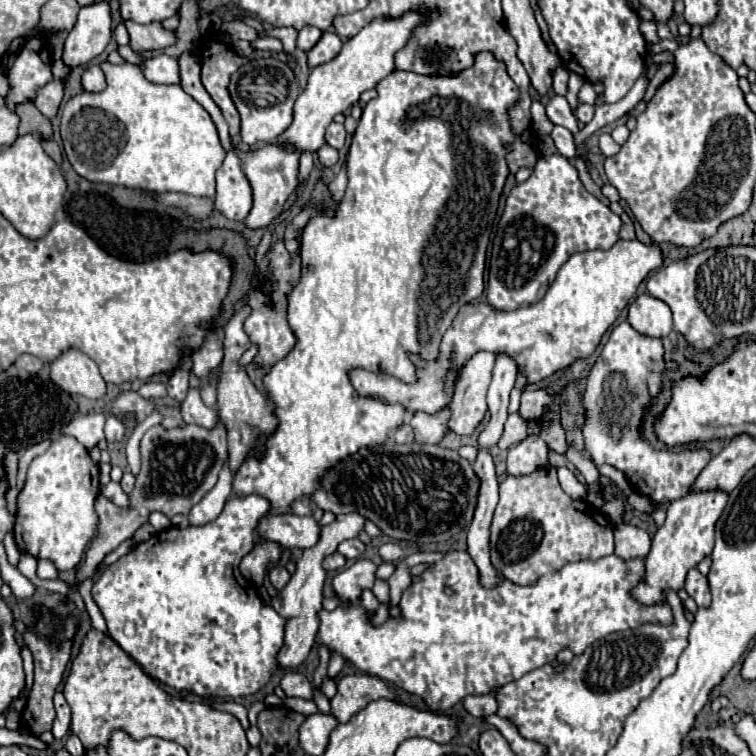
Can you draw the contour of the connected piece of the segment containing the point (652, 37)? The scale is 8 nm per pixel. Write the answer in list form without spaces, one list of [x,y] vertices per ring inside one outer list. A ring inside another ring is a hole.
[[[640,19],[640,31],[648,42],[656,43],[661,40],[657,34],[657,26],[650,21]]]

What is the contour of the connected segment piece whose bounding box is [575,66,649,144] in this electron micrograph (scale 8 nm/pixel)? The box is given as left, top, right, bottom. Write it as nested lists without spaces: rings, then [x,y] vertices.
[[[646,66],[639,82],[633,86],[633,90],[621,102],[617,102],[617,104],[595,104],[595,118],[589,124],[585,124],[583,130],[579,130],[579,134],[575,136],[575,144],[581,144],[585,138],[589,138],[597,130],[601,130],[605,124],[611,124],[617,118],[625,116],[643,98],[643,92],[645,92],[649,83],[648,69],[649,67]]]

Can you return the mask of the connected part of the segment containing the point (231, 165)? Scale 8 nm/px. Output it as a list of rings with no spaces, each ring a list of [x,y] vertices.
[[[227,152],[223,166],[217,170],[215,210],[231,220],[245,220],[251,210],[251,186],[233,152]]]

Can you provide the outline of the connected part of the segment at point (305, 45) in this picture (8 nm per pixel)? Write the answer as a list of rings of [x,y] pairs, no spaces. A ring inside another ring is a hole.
[[[305,26],[305,28],[301,28],[299,30],[299,36],[297,36],[297,48],[301,48],[301,50],[311,50],[315,44],[317,44],[317,40],[321,38],[321,30],[319,28],[313,28],[313,26]]]

